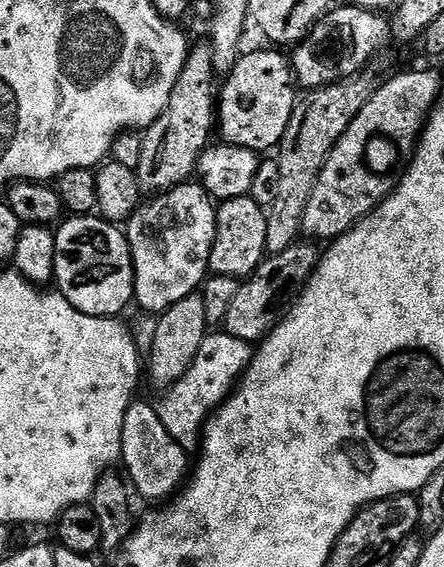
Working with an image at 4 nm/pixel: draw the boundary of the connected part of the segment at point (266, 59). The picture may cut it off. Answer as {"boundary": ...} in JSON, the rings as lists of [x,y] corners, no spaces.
{"boundary":[[[271,50],[275,52],[247,52],[244,51],[242,55],[240,55],[239,59],[235,61],[235,65],[233,66],[233,70],[231,72],[226,73],[224,82],[222,81],[221,87],[217,92],[217,132],[221,135],[222,143],[224,144],[232,144],[233,146],[245,146],[249,150],[253,150],[254,152],[260,154],[267,154],[266,152],[270,150],[278,149],[279,144],[282,142],[283,135],[286,132],[286,127],[289,126],[290,116],[293,114],[295,110],[295,106],[297,103],[297,95],[295,96],[295,88],[297,81],[295,79],[295,74],[291,66],[291,61],[288,59],[286,55],[282,56],[282,51],[279,50]]]}

